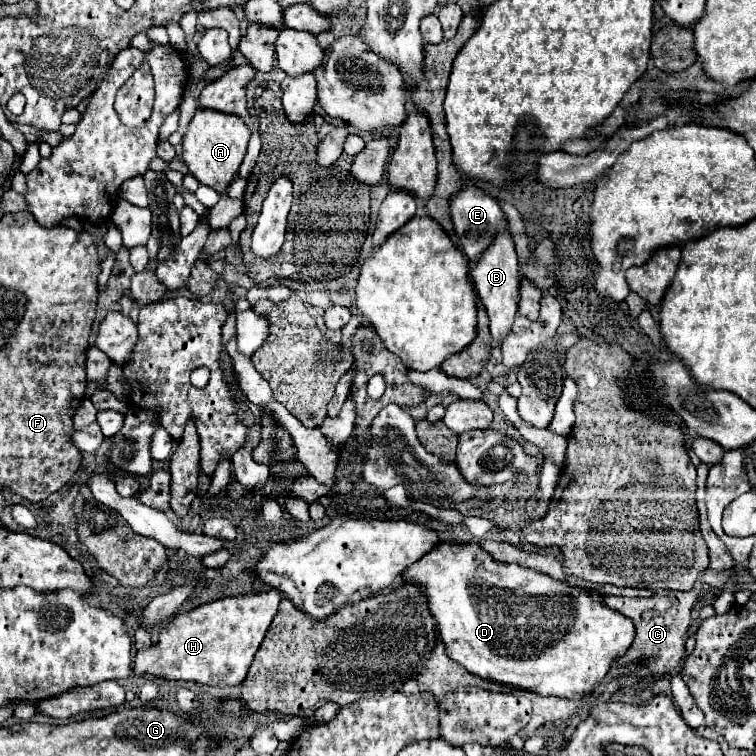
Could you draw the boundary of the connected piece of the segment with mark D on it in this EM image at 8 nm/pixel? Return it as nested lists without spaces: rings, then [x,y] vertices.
[[[476,540],[440,542],[406,570],[404,580],[426,588],[430,612],[446,644],[446,652],[454,662],[484,680],[532,690],[540,696],[582,700],[604,680],[612,662],[624,656],[634,642],[634,622],[630,618],[592,600],[592,596],[578,586],[556,582],[546,574],[520,568],[518,564],[494,562]]]

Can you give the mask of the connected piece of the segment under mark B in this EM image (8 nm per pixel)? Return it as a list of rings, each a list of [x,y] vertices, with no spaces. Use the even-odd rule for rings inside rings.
[[[502,232],[488,252],[482,254],[478,264],[472,268],[472,280],[476,286],[476,292],[488,312],[490,318],[490,334],[494,344],[500,344],[514,324],[514,316],[518,314],[518,296],[520,296],[520,266],[514,252],[514,242],[510,238],[510,232]]]

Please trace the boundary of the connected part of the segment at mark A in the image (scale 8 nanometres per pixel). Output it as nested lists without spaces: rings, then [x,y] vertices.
[[[196,110],[188,132],[182,140],[182,160],[188,166],[188,172],[204,186],[214,188],[218,194],[224,194],[246,154],[246,146],[250,140],[250,130],[240,116],[210,112],[210,110]]]

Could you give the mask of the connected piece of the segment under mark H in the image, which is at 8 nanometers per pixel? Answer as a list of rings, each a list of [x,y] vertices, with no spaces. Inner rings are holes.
[[[270,588],[266,592],[256,594],[242,594],[242,596],[228,596],[218,598],[214,602],[200,604],[188,612],[176,614],[160,632],[158,644],[154,644],[150,650],[140,650],[134,658],[134,672],[136,674],[152,674],[162,676],[168,680],[188,680],[208,686],[230,686],[236,688],[244,682],[248,668],[252,664],[252,658],[256,650],[260,648],[264,634],[270,628],[270,622],[274,620],[278,606],[282,602],[282,594],[276,592],[276,588]]]

